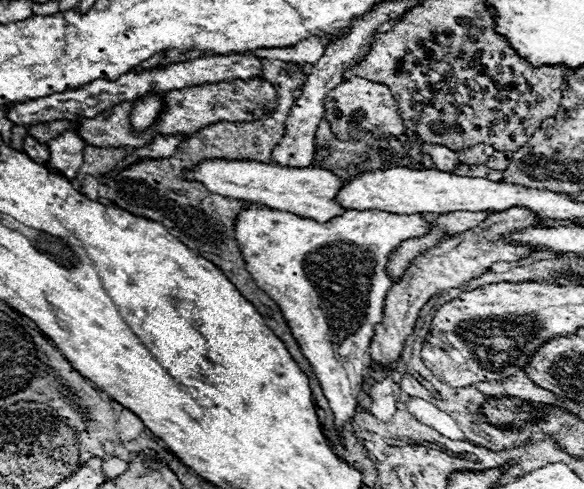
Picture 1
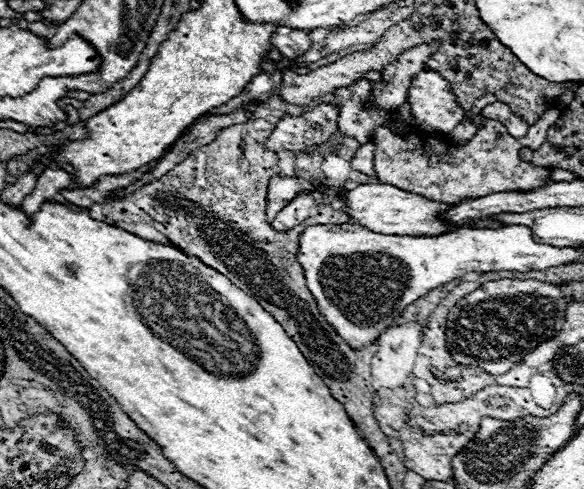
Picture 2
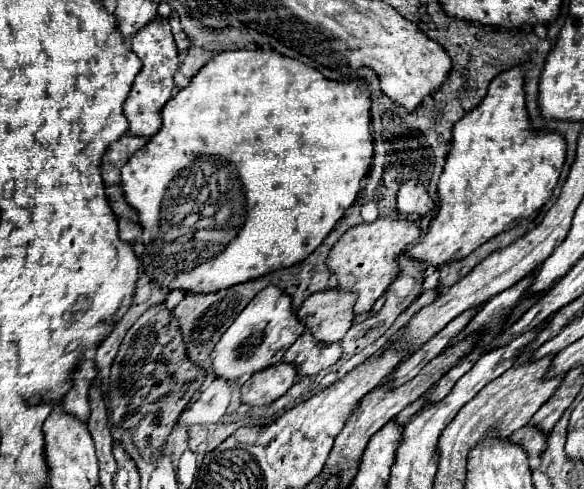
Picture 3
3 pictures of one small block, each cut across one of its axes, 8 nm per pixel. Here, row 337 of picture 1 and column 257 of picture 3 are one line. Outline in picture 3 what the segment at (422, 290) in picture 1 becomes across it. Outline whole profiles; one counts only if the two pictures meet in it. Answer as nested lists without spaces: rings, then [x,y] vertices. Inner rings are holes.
[[[276,364],[272,368],[266,368],[264,372],[248,378],[240,390],[242,404],[252,408],[270,406],[274,400],[278,400],[286,390],[296,382],[296,370],[292,364]]]

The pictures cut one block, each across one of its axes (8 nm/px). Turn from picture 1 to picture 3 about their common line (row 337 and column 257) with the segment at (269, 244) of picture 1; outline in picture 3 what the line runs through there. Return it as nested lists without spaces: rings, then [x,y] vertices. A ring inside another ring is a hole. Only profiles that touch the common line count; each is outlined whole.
[[[266,286],[236,316],[236,320],[228,326],[228,330],[222,334],[222,338],[214,346],[210,354],[212,370],[220,380],[242,382],[252,374],[278,364],[282,358],[276,358],[276,354],[280,350],[286,350],[304,330],[306,330],[304,322],[292,310],[292,298],[276,286]]]

